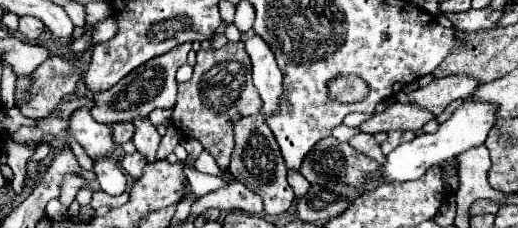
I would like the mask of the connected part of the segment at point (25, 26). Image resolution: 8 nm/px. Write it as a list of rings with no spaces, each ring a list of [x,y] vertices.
[[[21,16],[19,18],[19,32],[27,38],[27,40],[37,40],[41,36],[45,26],[41,26],[41,22],[37,22],[37,18],[33,16]]]

